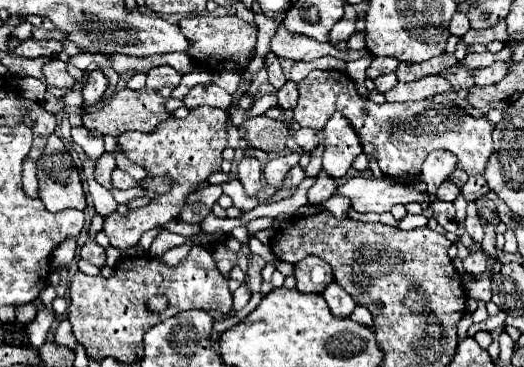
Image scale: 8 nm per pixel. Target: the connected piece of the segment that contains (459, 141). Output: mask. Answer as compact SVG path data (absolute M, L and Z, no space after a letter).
M311 71L303 81L297 83L299 103L293 109L295 121L301 127L323 129L327 119L335 111L343 111L343 115L355 127L365 155L373 153L379 161L379 167L385 175L401 177L401 181L413 181L421 173L421 163L433 149L447 149L457 155L457 167L467 171L469 175L483 173L487 157L493 149L491 131L493 123L485 117L473 119L465 115L451 99L451 95L435 95L425 101L413 103L383 103L377 105L373 101L361 99L355 91L349 75L341 71Z

